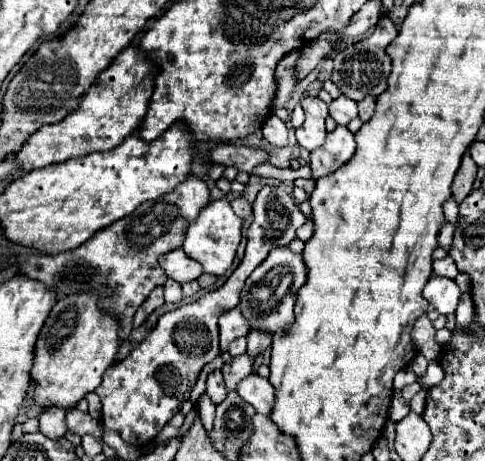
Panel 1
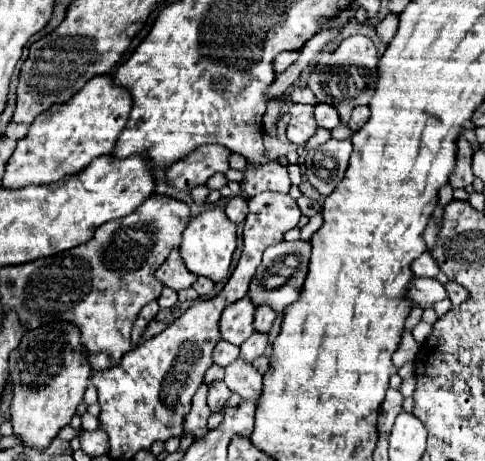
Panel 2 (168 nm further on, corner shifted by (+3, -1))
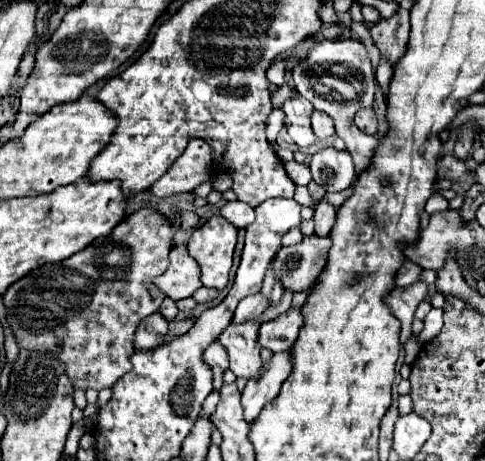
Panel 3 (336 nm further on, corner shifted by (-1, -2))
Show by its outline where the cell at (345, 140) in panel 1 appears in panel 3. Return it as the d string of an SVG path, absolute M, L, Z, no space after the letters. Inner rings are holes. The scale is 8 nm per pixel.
M320 149L312 155L308 165L312 171L312 179L326 191L344 191L356 179L354 159L350 159L350 153L346 149Z

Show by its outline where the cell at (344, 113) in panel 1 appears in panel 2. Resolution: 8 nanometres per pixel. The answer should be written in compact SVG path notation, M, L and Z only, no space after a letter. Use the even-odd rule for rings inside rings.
M316 104L314 118L316 118L318 126L324 128L324 130L332 130L332 128L336 128L340 124L338 122L338 112L332 106L326 106L326 104Z

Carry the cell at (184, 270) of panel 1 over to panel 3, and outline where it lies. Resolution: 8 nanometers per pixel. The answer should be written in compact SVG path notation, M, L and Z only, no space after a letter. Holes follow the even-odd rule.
M186 245L172 247L170 267L166 269L166 273L162 273L162 275L158 275L158 279L154 279L154 285L158 285L158 289L174 301L190 297L196 289L202 287L200 269L198 269L196 261L188 255Z

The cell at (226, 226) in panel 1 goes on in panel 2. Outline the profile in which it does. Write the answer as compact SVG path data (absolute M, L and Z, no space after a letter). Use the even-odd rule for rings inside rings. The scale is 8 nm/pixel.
M212 208L190 220L190 224L182 234L180 256L192 274L210 278L212 282L220 282L228 276L234 248L236 248L236 224L226 218L222 208Z

